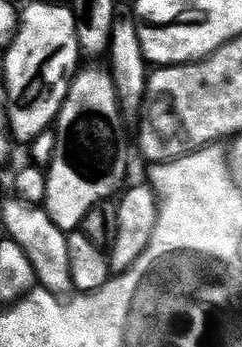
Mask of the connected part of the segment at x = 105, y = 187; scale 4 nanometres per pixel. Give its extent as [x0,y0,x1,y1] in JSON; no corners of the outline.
[44,66,126,232]

